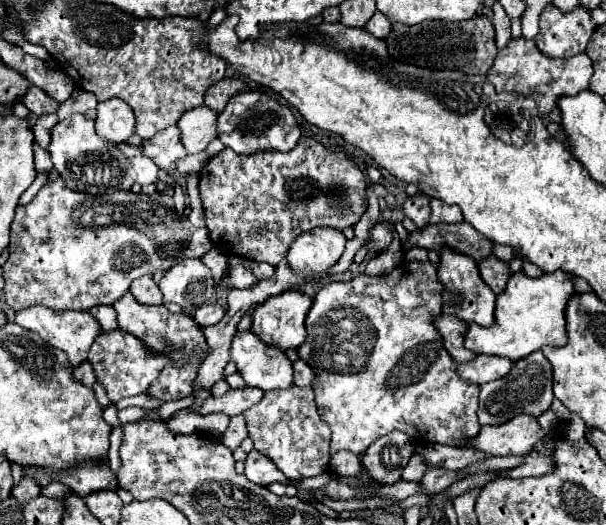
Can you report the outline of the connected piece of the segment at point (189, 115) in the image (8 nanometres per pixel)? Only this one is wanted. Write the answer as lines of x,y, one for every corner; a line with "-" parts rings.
200,106
198,110
188,110
182,116
182,122
178,122
178,128
182,130
182,144
186,146
188,154
206,150
206,146
218,136
216,120
218,120
218,114
206,106

